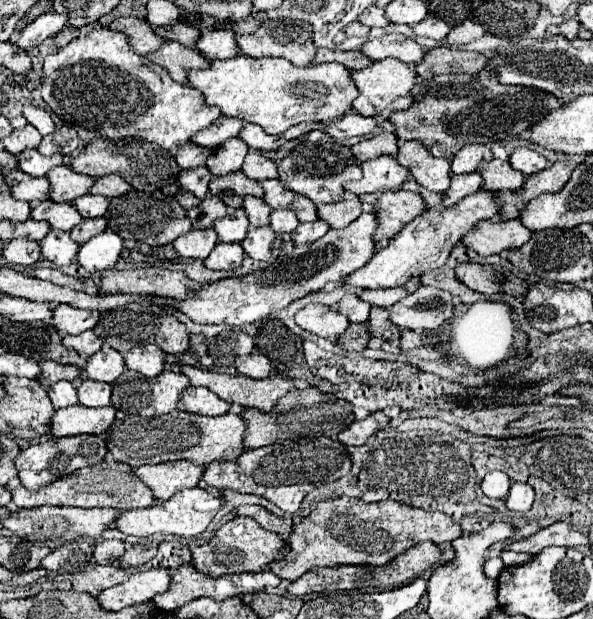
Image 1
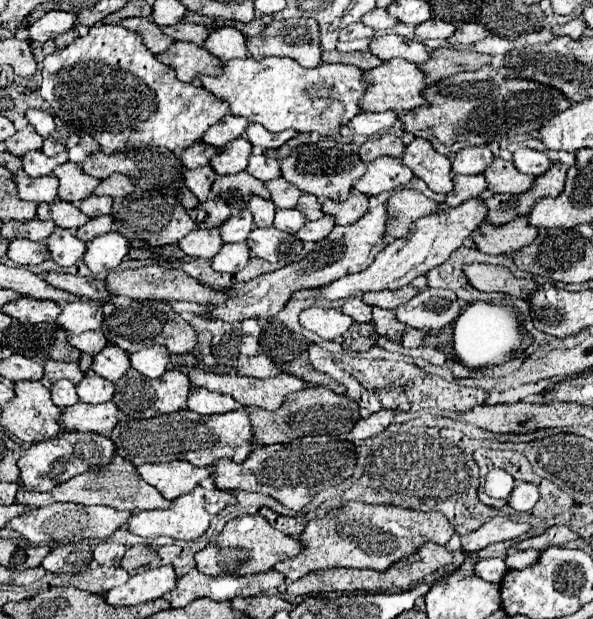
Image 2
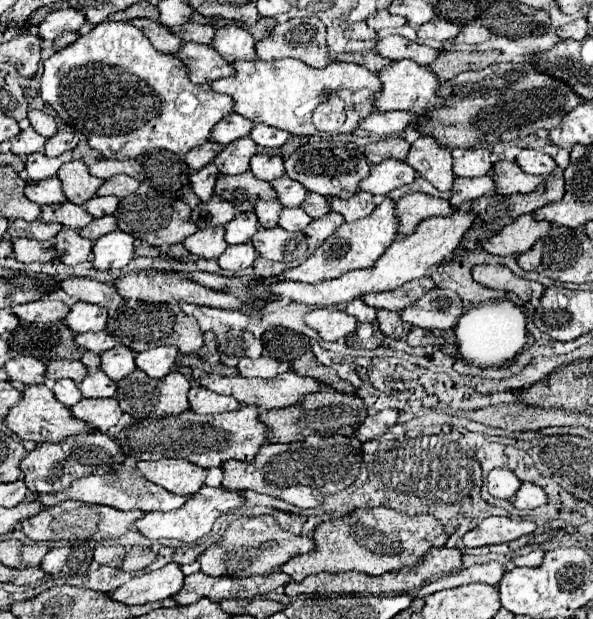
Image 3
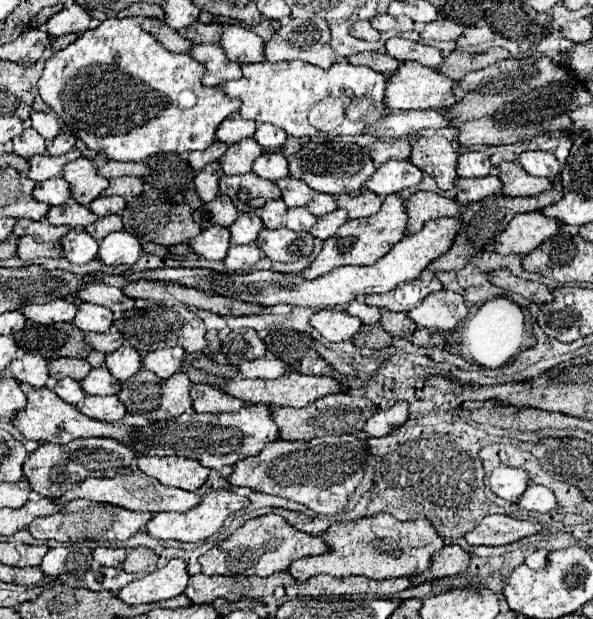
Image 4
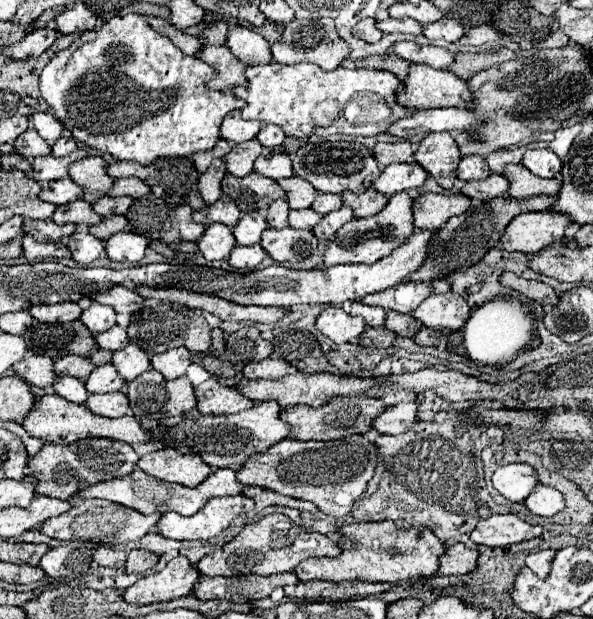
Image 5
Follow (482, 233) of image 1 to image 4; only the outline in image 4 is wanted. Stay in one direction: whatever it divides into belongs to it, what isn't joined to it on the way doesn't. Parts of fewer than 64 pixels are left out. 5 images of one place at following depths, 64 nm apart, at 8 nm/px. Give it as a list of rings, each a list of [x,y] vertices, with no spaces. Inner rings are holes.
[[[528,212],[510,220],[508,228],[500,236],[496,236],[492,246],[498,254],[526,256],[556,232],[558,222],[554,218],[546,218],[540,212]]]

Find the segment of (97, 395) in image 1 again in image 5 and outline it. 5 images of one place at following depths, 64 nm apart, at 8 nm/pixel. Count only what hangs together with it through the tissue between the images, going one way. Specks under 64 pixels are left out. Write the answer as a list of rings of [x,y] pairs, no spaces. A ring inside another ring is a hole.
[[[104,364],[92,370],[92,374],[86,380],[86,388],[90,394],[108,394],[122,390],[124,380],[116,374],[116,368],[112,364]]]

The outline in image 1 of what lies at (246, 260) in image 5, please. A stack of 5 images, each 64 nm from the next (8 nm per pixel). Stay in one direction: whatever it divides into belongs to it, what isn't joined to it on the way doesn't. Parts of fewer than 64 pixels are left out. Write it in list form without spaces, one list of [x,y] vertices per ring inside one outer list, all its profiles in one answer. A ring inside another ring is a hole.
[[[218,242],[210,256],[204,260],[210,270],[236,270],[242,264],[244,250],[240,244],[224,244]]]

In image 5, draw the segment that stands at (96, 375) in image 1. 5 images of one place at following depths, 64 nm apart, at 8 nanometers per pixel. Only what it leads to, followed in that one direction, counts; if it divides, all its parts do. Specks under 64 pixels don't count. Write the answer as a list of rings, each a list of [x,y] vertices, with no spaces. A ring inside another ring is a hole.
[[[128,344],[122,350],[116,350],[112,354],[112,364],[118,370],[118,374],[128,382],[136,376],[140,376],[142,372],[150,370],[150,358],[148,354],[136,346],[136,344]]]

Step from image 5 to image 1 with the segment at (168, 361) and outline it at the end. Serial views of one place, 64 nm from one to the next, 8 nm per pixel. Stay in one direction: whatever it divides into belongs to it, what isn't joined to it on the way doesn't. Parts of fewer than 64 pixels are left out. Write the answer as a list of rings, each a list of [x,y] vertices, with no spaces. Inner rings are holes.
[[[156,344],[136,346],[124,354],[124,364],[126,368],[140,372],[146,378],[154,378],[164,368],[164,352]]]

